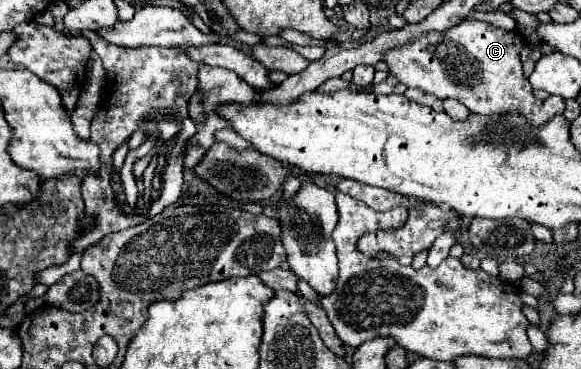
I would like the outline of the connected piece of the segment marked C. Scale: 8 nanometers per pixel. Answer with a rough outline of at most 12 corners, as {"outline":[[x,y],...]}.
{"outline":[[471,20],[391,48],[409,88],[477,114],[541,126],[565,100],[537,100],[525,40]]}

